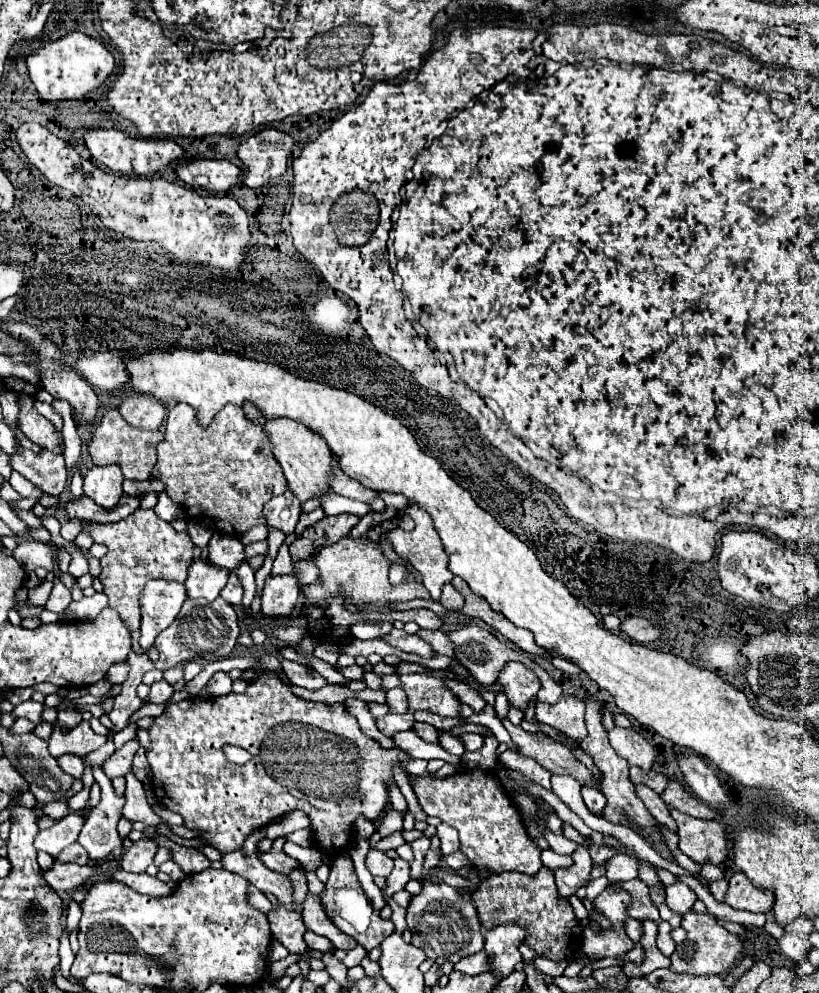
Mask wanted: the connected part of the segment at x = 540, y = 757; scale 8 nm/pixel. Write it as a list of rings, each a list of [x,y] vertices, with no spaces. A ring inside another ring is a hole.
[[[509,719],[503,721],[505,729],[509,731],[511,739],[515,745],[519,745],[521,755],[535,759],[541,767],[545,767],[551,775],[571,775],[575,777],[581,785],[593,785],[595,789],[601,789],[601,779],[595,777],[581,761],[573,757],[569,747],[561,745],[559,741],[547,739],[547,741],[537,741],[533,739],[531,733],[523,731],[521,727],[515,727]]]

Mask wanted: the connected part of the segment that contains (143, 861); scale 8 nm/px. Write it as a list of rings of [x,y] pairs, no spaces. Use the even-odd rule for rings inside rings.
[[[141,839],[137,841],[131,849],[127,849],[121,857],[121,867],[125,871],[133,873],[144,873],[153,863],[153,857],[157,853],[157,845],[149,839]]]

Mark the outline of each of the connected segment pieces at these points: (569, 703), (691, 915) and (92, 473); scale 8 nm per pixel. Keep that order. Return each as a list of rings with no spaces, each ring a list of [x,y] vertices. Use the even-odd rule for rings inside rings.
[[[573,695],[561,697],[555,705],[539,703],[535,707],[537,721],[559,729],[575,741],[581,741],[587,735],[585,727],[585,703]]]
[[[689,911],[681,927],[687,931],[687,939],[675,947],[675,953],[671,955],[671,971],[673,973],[687,973],[693,977],[699,975],[719,975],[719,973],[729,973],[733,965],[743,957],[743,939],[725,927],[717,923],[717,919],[711,913],[697,913]]]
[[[93,465],[83,481],[83,491],[87,497],[91,497],[97,505],[111,509],[119,503],[123,491],[121,491],[121,483],[123,483],[123,475],[121,475],[121,467],[115,465]]]

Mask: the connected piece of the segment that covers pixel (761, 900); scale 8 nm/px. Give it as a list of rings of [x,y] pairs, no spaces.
[[[735,873],[729,879],[729,891],[725,903],[735,909],[747,909],[753,913],[767,913],[773,905],[773,893],[757,889],[745,873]]]

